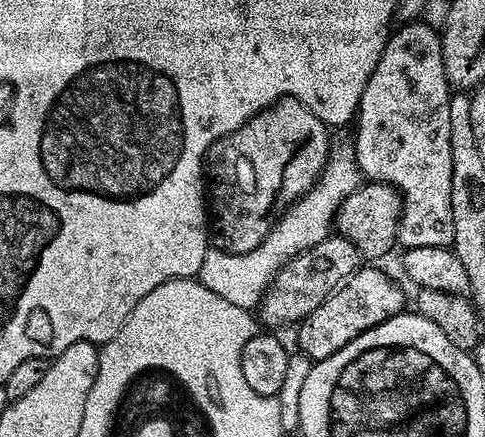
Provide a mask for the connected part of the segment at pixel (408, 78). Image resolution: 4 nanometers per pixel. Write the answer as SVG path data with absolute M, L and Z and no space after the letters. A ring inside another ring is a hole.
M425 20L399 25L386 41L384 52L360 96L353 127L354 154L363 175L372 182L386 182L402 195L402 215L397 245L452 247L452 144L448 108L452 87L446 81L442 36Z

